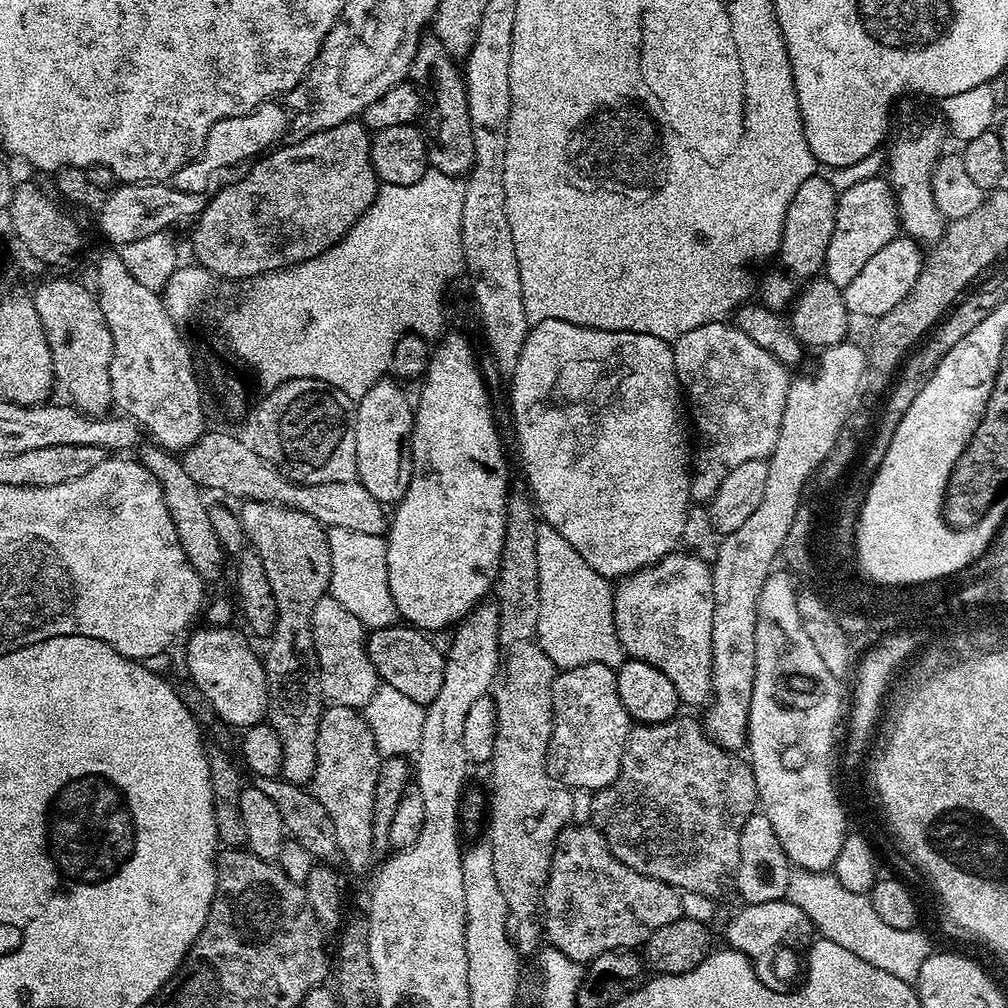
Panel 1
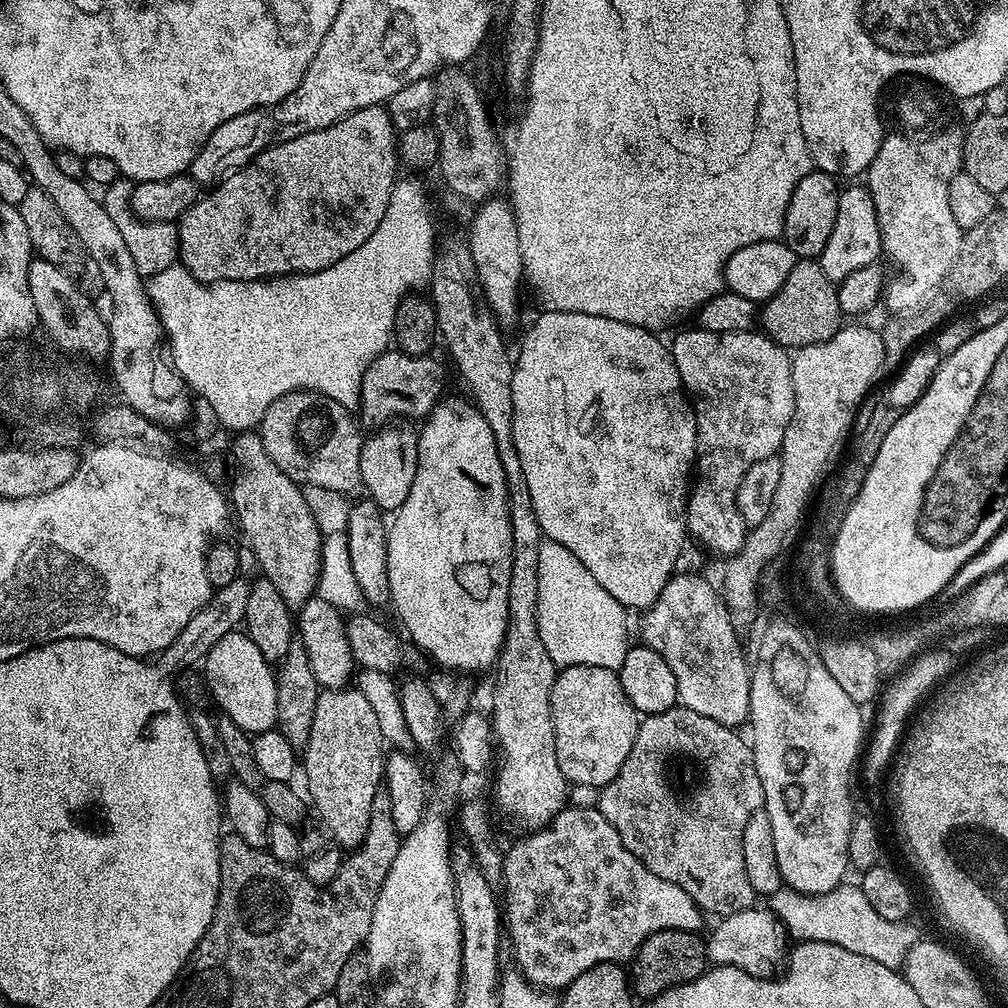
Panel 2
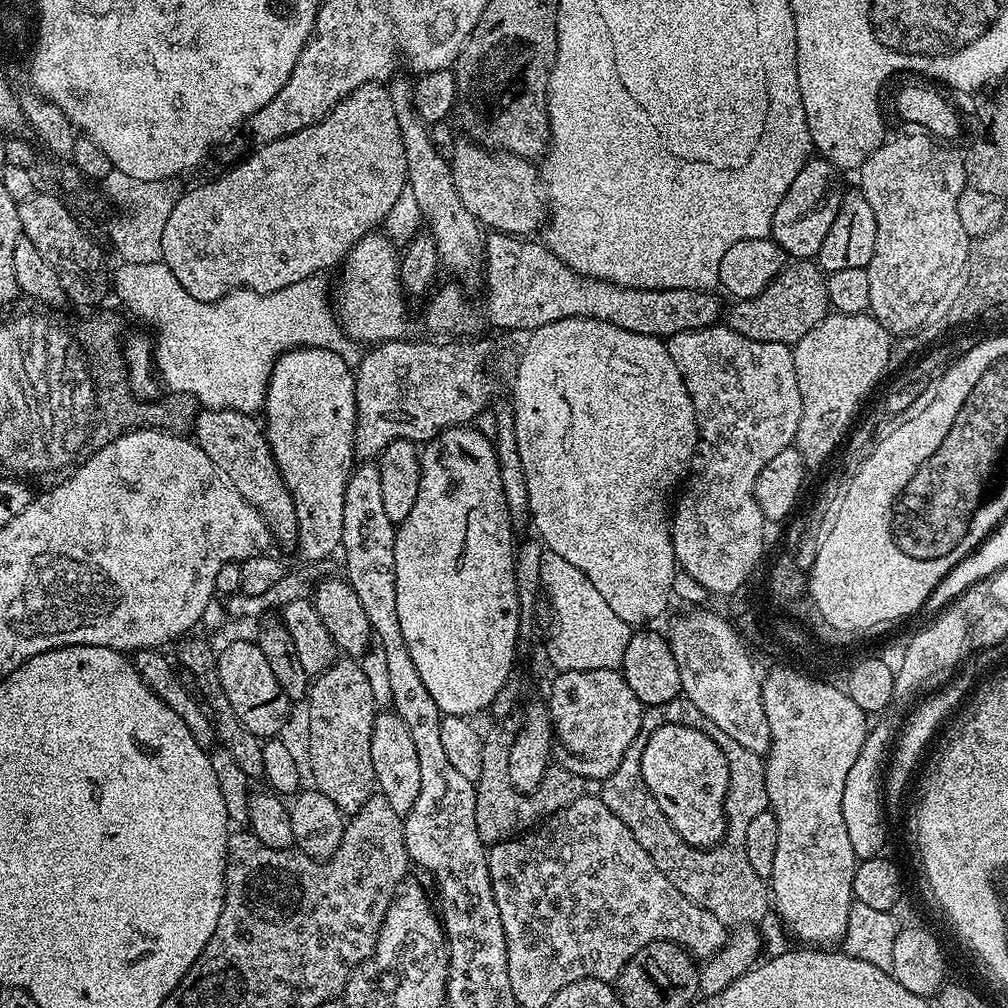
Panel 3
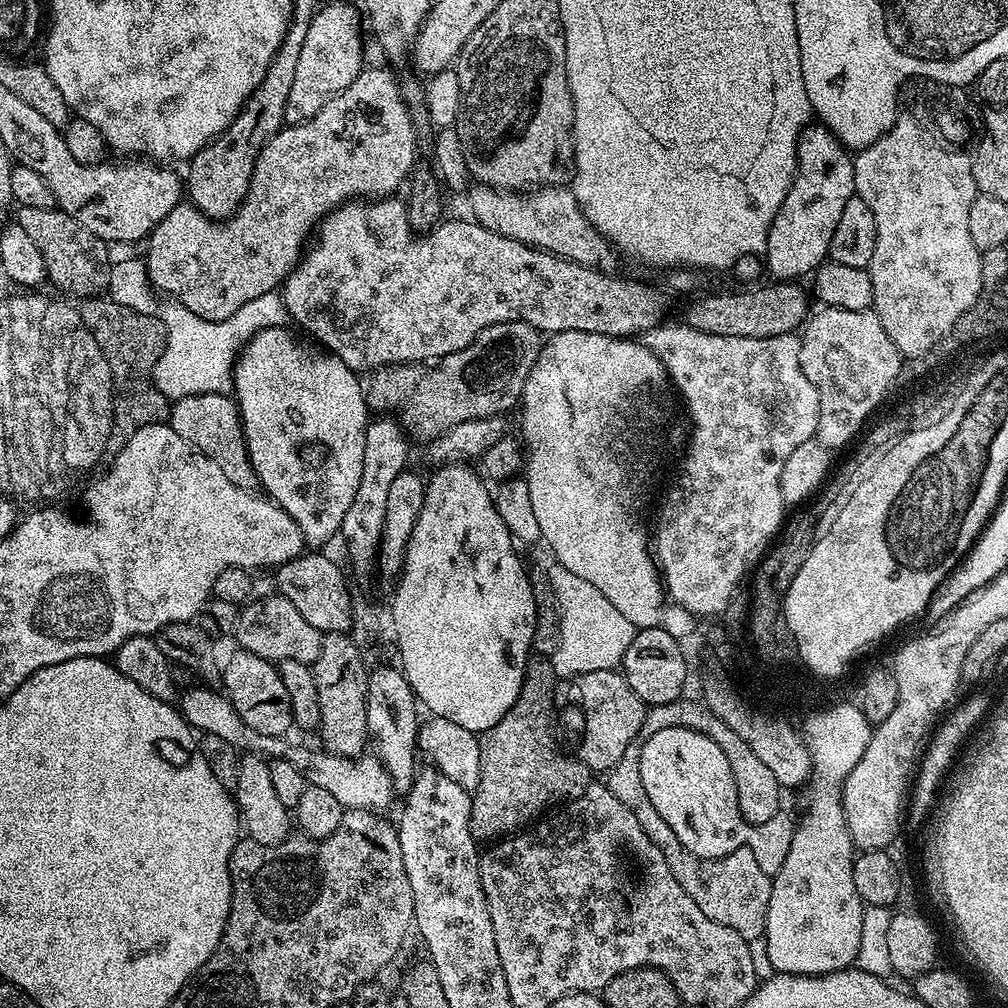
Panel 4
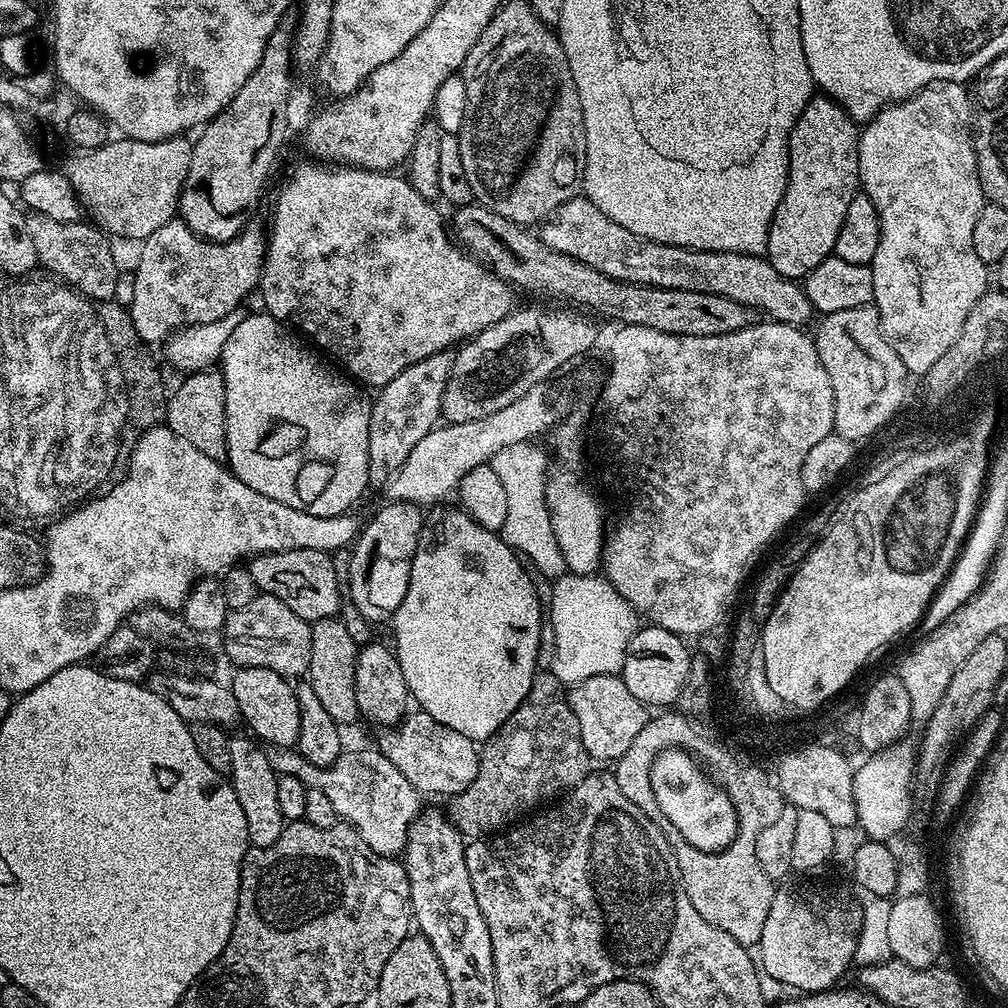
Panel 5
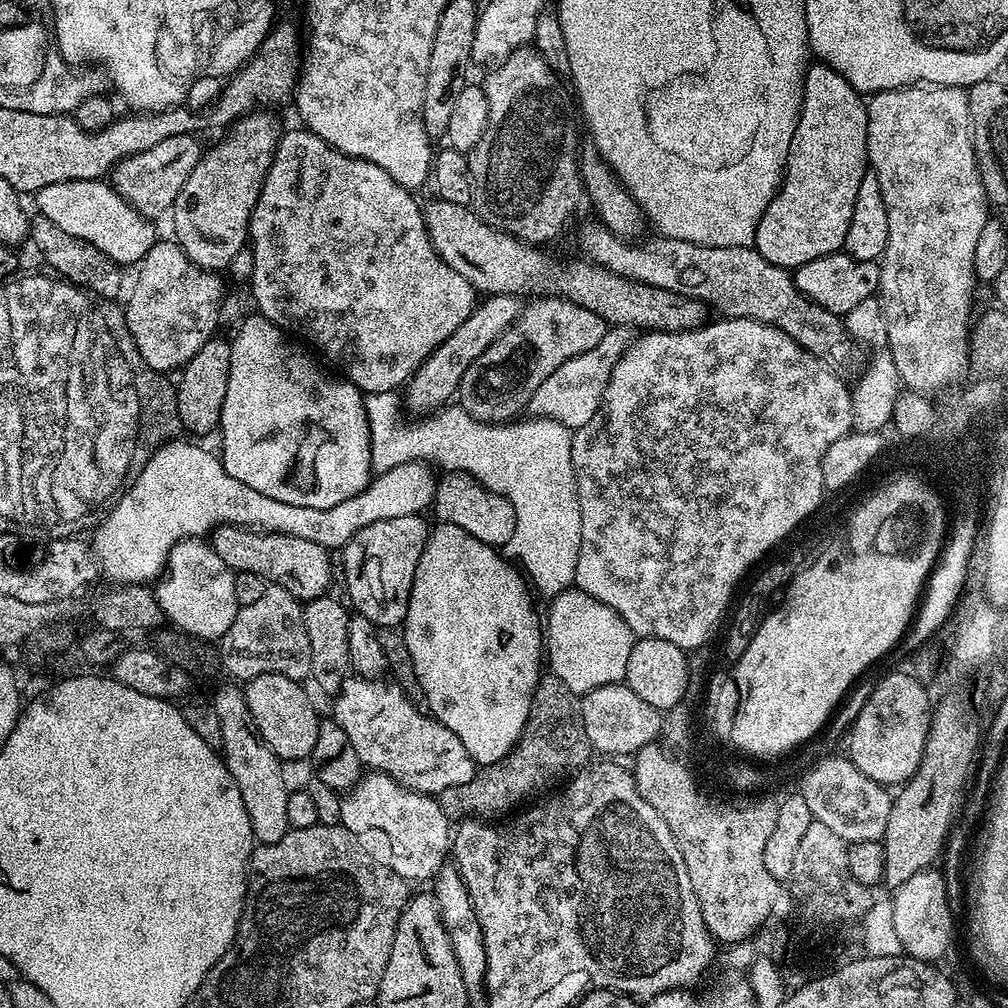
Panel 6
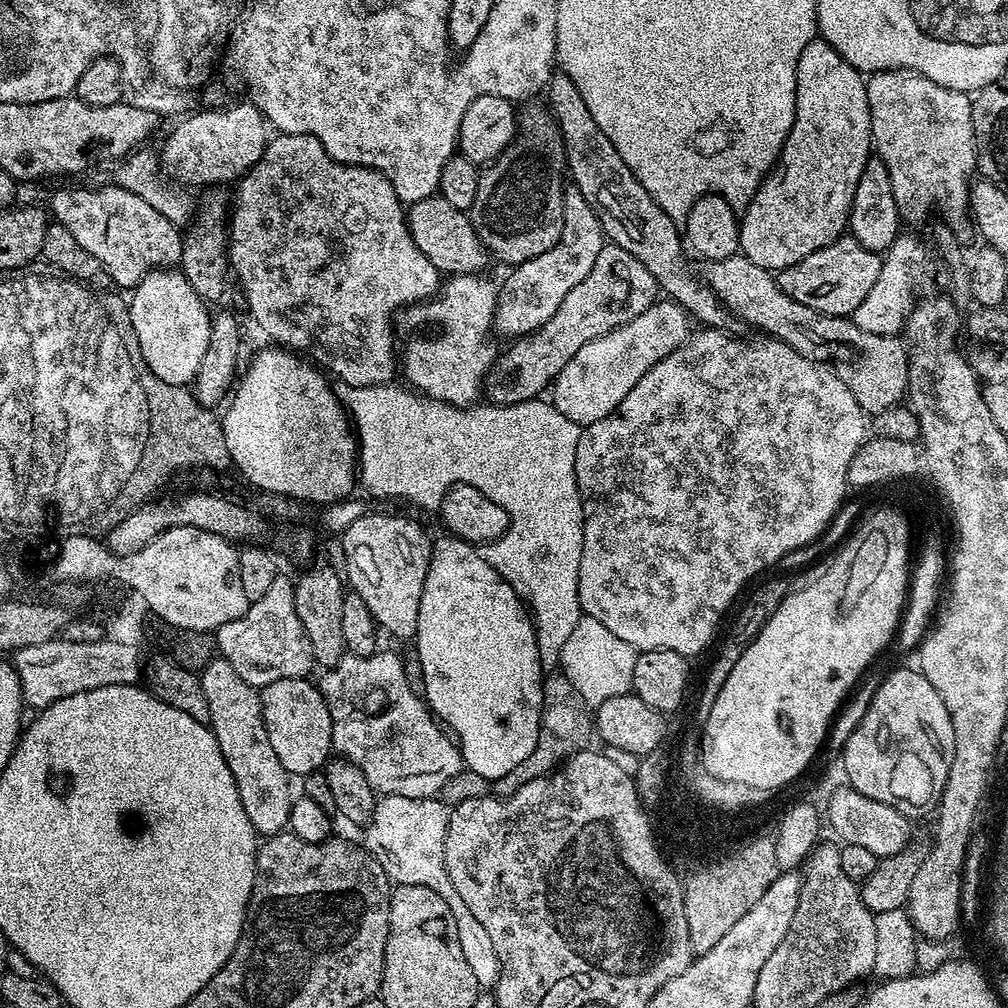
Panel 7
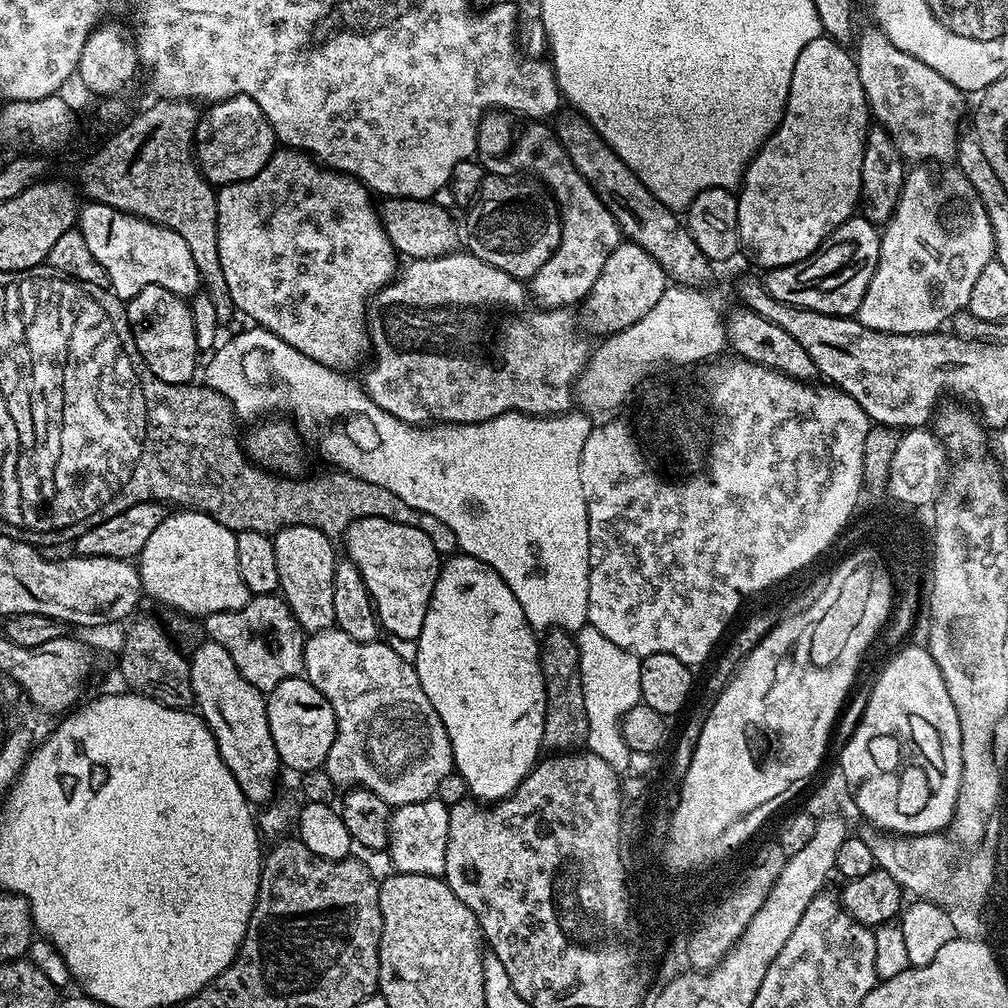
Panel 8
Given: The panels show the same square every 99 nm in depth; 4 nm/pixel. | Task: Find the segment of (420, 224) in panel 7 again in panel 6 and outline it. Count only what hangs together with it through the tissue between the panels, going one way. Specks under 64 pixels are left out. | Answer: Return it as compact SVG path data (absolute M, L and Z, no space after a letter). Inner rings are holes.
M439 198L433 201L429 208L427 205L423 209L424 229L430 242L442 262L446 262L450 270L458 270L458 274L462 274L477 293L523 297L524 292L529 292L532 298L563 296L578 306L586 306L586 310L594 310L594 314L609 326L633 330L693 332L709 323L710 309L698 298L627 280L625 276L614 274L584 258L572 260L569 264L555 264L544 253L543 247L525 244L523 240L490 227L469 205Z

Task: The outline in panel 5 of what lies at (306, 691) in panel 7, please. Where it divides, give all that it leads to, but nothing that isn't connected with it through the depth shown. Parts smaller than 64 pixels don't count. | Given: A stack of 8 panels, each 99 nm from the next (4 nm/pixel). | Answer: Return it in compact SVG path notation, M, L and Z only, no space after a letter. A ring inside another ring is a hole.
M242 668L235 674L237 676L230 680L230 687L234 698L238 698L240 719L245 725L248 723L247 731L265 745L295 748L300 730L295 687L269 668Z

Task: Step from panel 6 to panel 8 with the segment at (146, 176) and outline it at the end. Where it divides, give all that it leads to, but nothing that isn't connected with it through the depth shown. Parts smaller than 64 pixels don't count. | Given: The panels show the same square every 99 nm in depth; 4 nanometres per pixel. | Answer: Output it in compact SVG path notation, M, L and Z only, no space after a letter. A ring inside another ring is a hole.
M235 96L211 105L209 112L196 121L194 155L200 172L213 186L223 186L254 178L262 166L266 166L272 153L277 151L278 141L266 114L249 96Z

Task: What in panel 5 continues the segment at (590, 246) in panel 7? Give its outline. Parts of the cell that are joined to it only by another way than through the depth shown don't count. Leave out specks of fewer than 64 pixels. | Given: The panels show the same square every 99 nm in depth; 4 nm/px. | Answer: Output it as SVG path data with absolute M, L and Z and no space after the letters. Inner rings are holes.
M451 351L430 354L414 366L406 366L386 387L379 389L371 401L370 414L370 474L368 483L373 489L383 489L392 475L400 469L402 462L410 458L410 450L426 438L442 420L442 398L450 382L452 362Z

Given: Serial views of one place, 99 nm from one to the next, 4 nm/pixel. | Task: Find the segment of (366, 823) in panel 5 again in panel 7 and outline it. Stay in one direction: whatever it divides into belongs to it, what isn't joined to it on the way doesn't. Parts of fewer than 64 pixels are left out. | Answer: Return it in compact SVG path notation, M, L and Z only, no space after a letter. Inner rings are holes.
M381 795L372 812L372 819L363 829L362 844L383 866L393 885L426 886L445 899L446 906L450 906L450 914L454 914L454 924L458 926L458 944L462 946L462 954L466 957L470 971L474 978L478 978L481 989L492 990L500 977L500 963L498 954L494 951L494 941L482 927L482 922L470 914L470 906L462 902L458 890L454 890L454 882L450 882L450 874L446 874L444 847L448 813L449 809L438 798L419 800Z

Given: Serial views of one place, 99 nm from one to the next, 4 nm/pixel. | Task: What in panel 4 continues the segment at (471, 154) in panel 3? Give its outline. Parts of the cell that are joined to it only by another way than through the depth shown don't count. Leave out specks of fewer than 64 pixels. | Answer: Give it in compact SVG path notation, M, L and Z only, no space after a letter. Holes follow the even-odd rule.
M473 183L468 192L471 215L477 224L486 226L506 238L552 252L567 260L578 262L587 268L599 268L611 273L618 259L612 243L586 218L576 201L576 193L568 186L545 186L527 194L506 192L502 188L491 188L488 184Z

